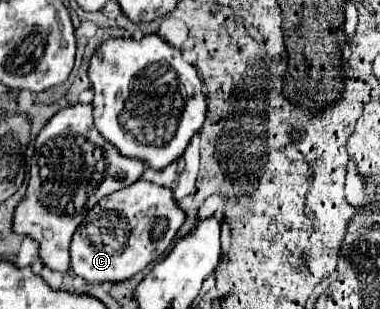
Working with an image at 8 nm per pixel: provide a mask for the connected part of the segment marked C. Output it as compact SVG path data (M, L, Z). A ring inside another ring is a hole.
M138 180L96 202L70 242L72 272L86 282L124 282L158 260L172 244L186 214L178 208L172 190Z

